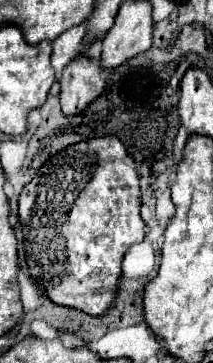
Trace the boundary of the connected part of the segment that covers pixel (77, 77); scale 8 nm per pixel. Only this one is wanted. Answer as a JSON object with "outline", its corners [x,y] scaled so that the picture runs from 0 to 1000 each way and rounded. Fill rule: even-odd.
{"outline":[[[385,149],[357,154],[329,176],[300,182],[282,237],[291,309],[310,320],[385,309],[488,248],[469,165],[432,165]]]}

